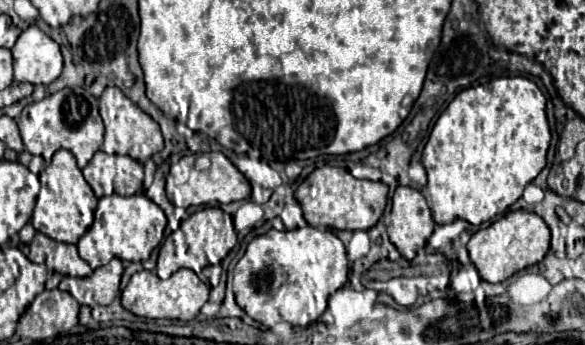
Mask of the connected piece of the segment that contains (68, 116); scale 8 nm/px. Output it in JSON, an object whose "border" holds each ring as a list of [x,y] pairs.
{"border":[[[82,87],[62,89],[54,95],[44,97],[42,101],[28,103],[20,113],[18,127],[26,151],[50,161],[50,157],[62,147],[74,153],[80,169],[88,165],[88,161],[102,147],[104,141],[104,125],[102,117],[98,115],[98,99]]]}

